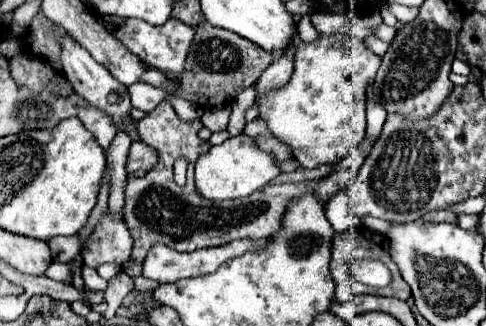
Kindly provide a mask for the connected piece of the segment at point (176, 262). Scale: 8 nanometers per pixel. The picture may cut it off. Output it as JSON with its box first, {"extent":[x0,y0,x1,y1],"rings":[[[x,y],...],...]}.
{"extent":[144,240,266,284],"rings":[[[240,240],[240,242],[232,242],[232,244],[224,244],[220,248],[204,248],[204,250],[194,250],[194,252],[176,252],[164,244],[154,244],[144,260],[144,276],[152,278],[160,284],[164,282],[178,282],[182,278],[192,278],[192,276],[202,276],[202,274],[210,274],[216,272],[216,268],[220,264],[224,264],[230,258],[242,256],[244,252],[252,252],[252,250],[260,250],[266,244],[266,240]]]}

